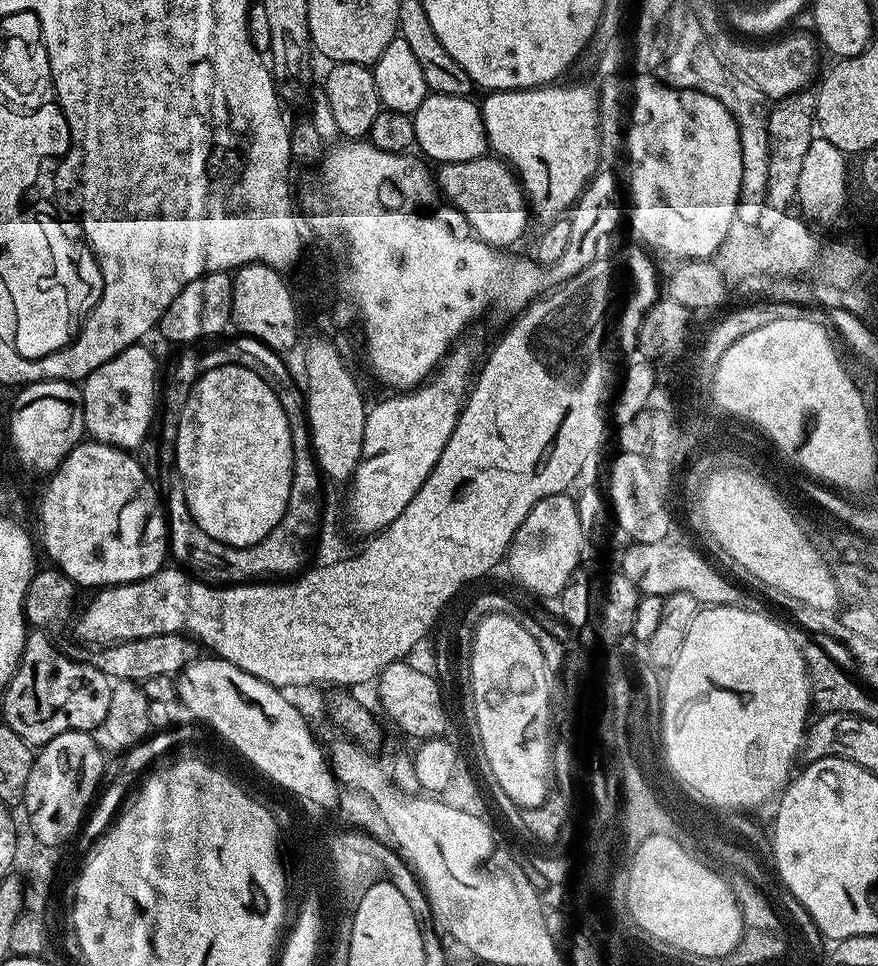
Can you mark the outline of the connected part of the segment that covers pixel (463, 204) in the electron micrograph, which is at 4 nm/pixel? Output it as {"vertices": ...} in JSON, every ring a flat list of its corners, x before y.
{"vertices":[[485,154,467,160,466,162,454,162,453,164,440,164,438,168,438,188,444,196,468,219,468,224,473,228,475,235,484,243,501,250,511,249,511,244,516,244,524,236,528,228,529,205,526,203,524,189,511,167,503,159,492,154]]}

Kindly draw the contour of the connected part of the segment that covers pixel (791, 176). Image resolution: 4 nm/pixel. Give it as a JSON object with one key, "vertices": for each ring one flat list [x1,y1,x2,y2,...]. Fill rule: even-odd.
{"vertices":[[805,90,779,101,769,114,768,146,768,191,766,204,769,209,784,208,797,199,796,187,799,174,802,173,802,162,805,161,807,147,814,137,816,118,815,91]]}

